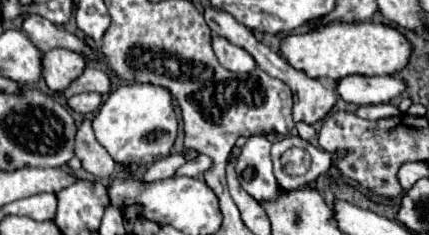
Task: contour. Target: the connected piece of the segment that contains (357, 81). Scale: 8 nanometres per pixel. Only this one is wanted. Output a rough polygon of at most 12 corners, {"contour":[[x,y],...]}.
{"contour":[[351,75],[337,93],[347,103],[377,105],[401,97],[405,81],[395,75]]}

